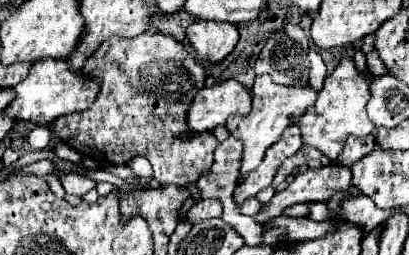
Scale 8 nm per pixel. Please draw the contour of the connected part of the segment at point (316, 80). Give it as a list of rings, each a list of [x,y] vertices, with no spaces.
[[[316,51],[308,53],[308,61],[310,61],[310,87],[320,91],[322,83],[326,79],[326,65],[324,65],[322,57],[316,55]]]

